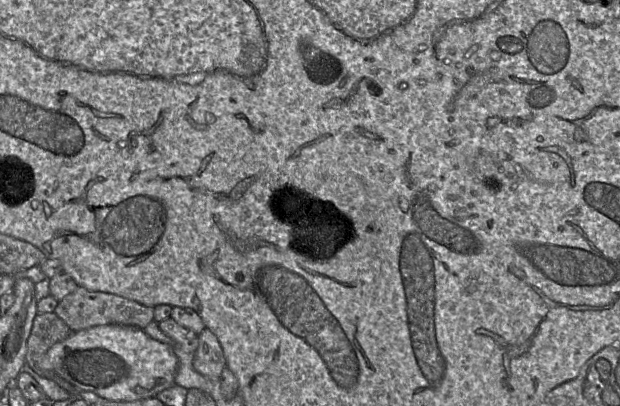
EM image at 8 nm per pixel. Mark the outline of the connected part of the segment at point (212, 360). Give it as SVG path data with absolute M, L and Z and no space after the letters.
M206 327L197 336L199 342L194 353L193 368L208 379L220 380L226 360L217 337Z

